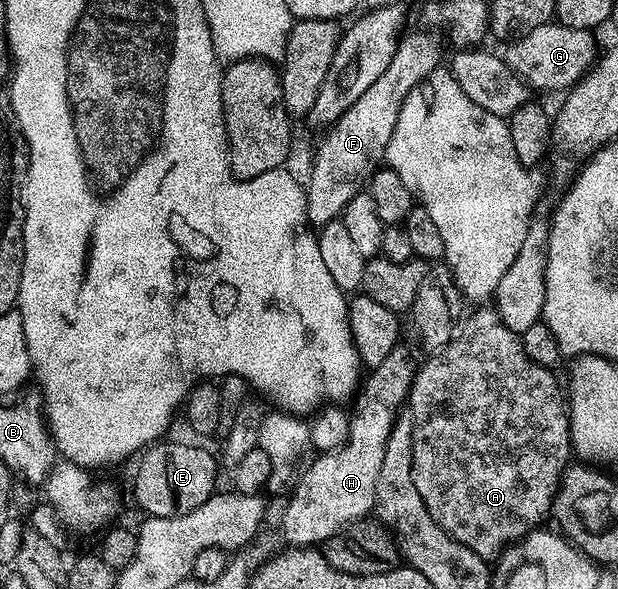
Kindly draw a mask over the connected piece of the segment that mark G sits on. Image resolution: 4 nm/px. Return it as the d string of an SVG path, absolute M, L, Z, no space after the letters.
M549 23L546 25L539 25L538 27L534 27L534 31L530 31L529 33L525 33L523 37L515 38L511 42L512 45L508 50L502 53L504 62L513 69L516 74L519 75L521 81L527 83L533 90L536 89L561 89L561 91L567 91L572 88L573 85L576 84L577 81L580 80L581 77L584 76L585 73L588 72L589 69L592 68L594 62L598 57L598 49L596 53L596 36L597 34L590 29L579 29L578 27L566 27L565 25L559 23Z

